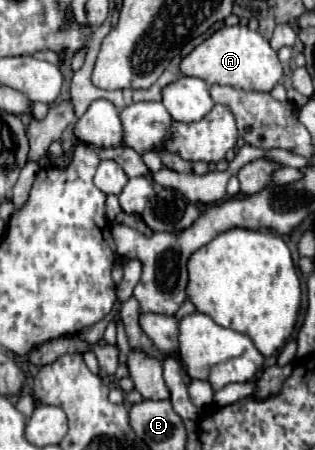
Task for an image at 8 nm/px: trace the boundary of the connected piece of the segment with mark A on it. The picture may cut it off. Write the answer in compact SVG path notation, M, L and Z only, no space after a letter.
M223 26L211 38L201 42L189 56L181 62L181 74L197 76L207 84L225 84L241 90L271 92L275 84L283 78L283 64L277 52L269 46L269 40L247 26Z

